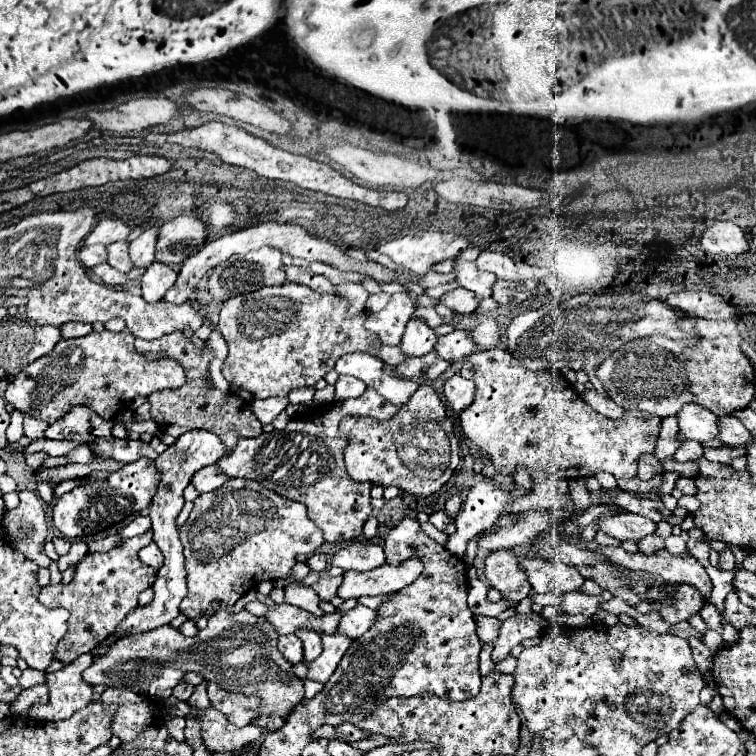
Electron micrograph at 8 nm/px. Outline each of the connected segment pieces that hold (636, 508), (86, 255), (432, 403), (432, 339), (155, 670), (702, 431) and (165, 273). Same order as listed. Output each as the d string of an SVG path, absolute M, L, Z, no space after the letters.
M623 490L617 492L617 504L623 510L627 510L627 512L633 512L633 514L639 514L639 516L645 516L645 518L651 518L653 522L661 522L661 520L665 520L667 516L673 514L657 498L651 498L651 496L639 498L639 496L633 496L633 494L623 492Z
M83 246L79 250L79 260L85 268L93 268L107 260L107 250L103 246Z
M421 384L407 406L401 406L395 418L377 424L375 418L345 416L339 424L347 438L345 468L355 482L371 482L373 486L397 486L413 496L431 496L439 492L461 460L459 440L453 434L453 424L445 414L445 406L437 392Z
M411 320L407 322L407 330L403 334L399 348L405 356L423 356L427 352L433 352L435 342L437 342L437 336L425 322Z
M223 606L223 610L213 614L207 628L199 630L193 638L183 636L171 626L161 626L159 630L139 634L135 642L119 642L107 658L99 658L99 662L93 662L83 672L83 680L89 686L117 686L167 700L187 672L199 672L203 680L213 682L227 692L245 696L257 694L261 698L261 716L287 716L305 696L303 680L293 674L293 666L287 664L277 650L277 632L269 622L247 610L231 616L225 612L227 608L229 606Z
M685 404L677 412L677 420L679 420L681 434L687 440L697 440L703 444L703 442L715 438L715 434L719 432L717 430L719 418L715 418L715 414L711 414L711 410L703 408L699 404Z
M153 262L147 272L141 278L141 290L143 290L143 298L147 302L157 302L165 296L165 292L175 284L177 272L161 262Z

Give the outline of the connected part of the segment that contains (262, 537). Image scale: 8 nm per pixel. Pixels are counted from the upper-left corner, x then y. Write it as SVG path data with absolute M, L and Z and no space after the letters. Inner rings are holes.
M231 478L221 490L201 494L195 500L189 520L179 528L179 538L185 548L183 554L189 586L189 596L183 598L179 610L187 618L205 616L211 610L213 600L235 604L245 592L257 588L259 582L287 578L297 558L313 556L325 542L323 532L307 518L307 508L303 504L291 502L273 490L265 490L257 482L243 478Z

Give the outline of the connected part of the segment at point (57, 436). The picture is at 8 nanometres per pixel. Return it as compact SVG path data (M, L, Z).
M77 406L75 410L69 410L59 422L51 424L45 432L51 440L75 440L79 438L83 444L93 444L95 438L115 440L113 434L113 422L99 418L93 410Z

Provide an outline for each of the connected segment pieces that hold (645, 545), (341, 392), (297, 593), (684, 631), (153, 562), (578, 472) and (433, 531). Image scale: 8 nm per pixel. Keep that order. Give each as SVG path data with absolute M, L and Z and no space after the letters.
M651 534L647 538L643 538L643 542L639 542L639 552L643 554L655 554L657 550L661 550L665 544L663 544L663 538L659 538L657 534Z
M339 376L339 382L335 384L335 402L359 398L365 392L365 382L359 382L359 378L343 378Z
M301 582L289 584L289 588L285 588L285 602L299 606L301 610L313 614L315 618L323 616L325 612L319 608L319 596L313 592L313 588L303 586Z
M679 622L679 626L671 626L671 634L675 634L675 636L679 636L679 638L691 638L691 636L695 636L695 638L703 638L703 634L701 632L697 632L689 622Z
M151 542L151 544L145 546L145 548L141 548L139 558L141 558L143 564L151 566L153 570L159 570L159 568L161 568L161 550L157 548L155 542Z
M491 348L479 350L465 358L463 368L459 372L463 378L469 378L477 386L475 402L463 410L459 416L463 434L477 446L481 454L487 454L491 464L495 466L495 474L503 474L513 478L517 468L525 468L535 478L535 472L545 472L551 480L573 480L595 476L597 472L609 472L615 478L637 478L637 462L643 454L653 454L655 444L661 432L661 418L651 412L629 410L623 418L611 420L595 412L583 398L575 392L575 388L553 370L531 372L517 358L513 358L507 350Z
M421 522L421 528L432 539L434 539L442 547L445 547L447 542L447 535L437 530L430 522Z

